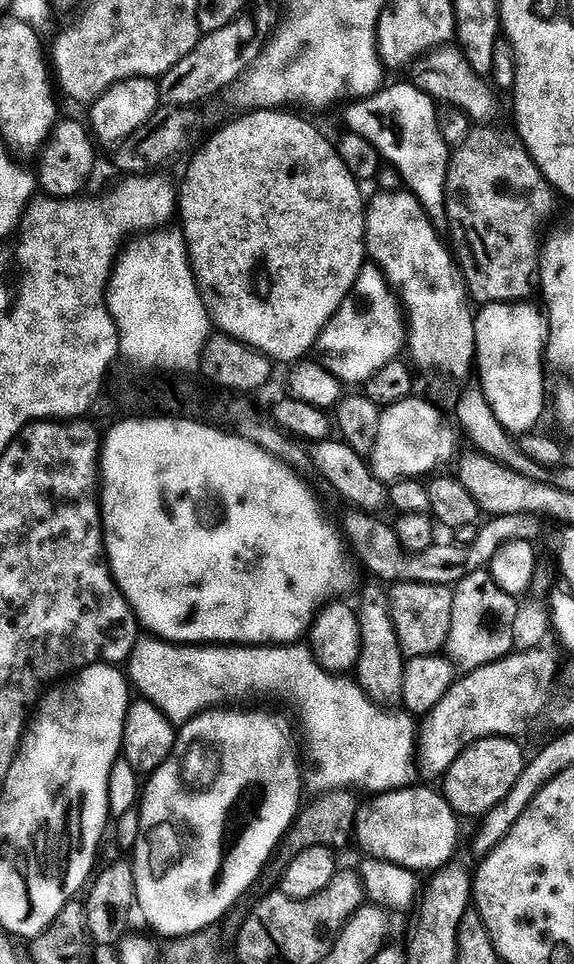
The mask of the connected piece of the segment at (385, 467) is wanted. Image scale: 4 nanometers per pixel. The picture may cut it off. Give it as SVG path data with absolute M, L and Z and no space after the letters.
M416 399L399 400L397 404L387 405L380 413L378 434L370 453L370 467L373 474L389 486L397 480L427 477L440 470L435 468L450 463L452 459L453 463L461 451L461 433L448 425L447 418L430 401Z

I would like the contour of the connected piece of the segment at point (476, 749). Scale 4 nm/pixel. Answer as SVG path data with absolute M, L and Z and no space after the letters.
M488 737L470 744L452 763L443 777L440 790L459 817L487 815L506 798L515 786L526 765L526 757L517 739Z

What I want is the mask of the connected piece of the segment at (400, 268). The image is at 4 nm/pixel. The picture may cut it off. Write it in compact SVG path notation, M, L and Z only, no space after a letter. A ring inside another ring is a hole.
M399 190L397 192L383 192L376 194L373 200L369 199L366 204L366 223L364 225L364 243L366 245L367 255L370 257L371 263L375 264L377 268L384 275L384 279L391 285L398 293L398 300L401 305L406 309L406 344L410 349L412 347L412 360L411 363L421 368L424 372L429 372L432 376L445 376L448 380L464 380L468 375L473 375L474 361L476 359L476 322L474 319L474 308L471 308L470 297L468 295L467 287L462 279L462 273L454 259L453 253L450 251L449 245L440 241L437 225L433 224L431 216L421 208L416 197L407 190Z

